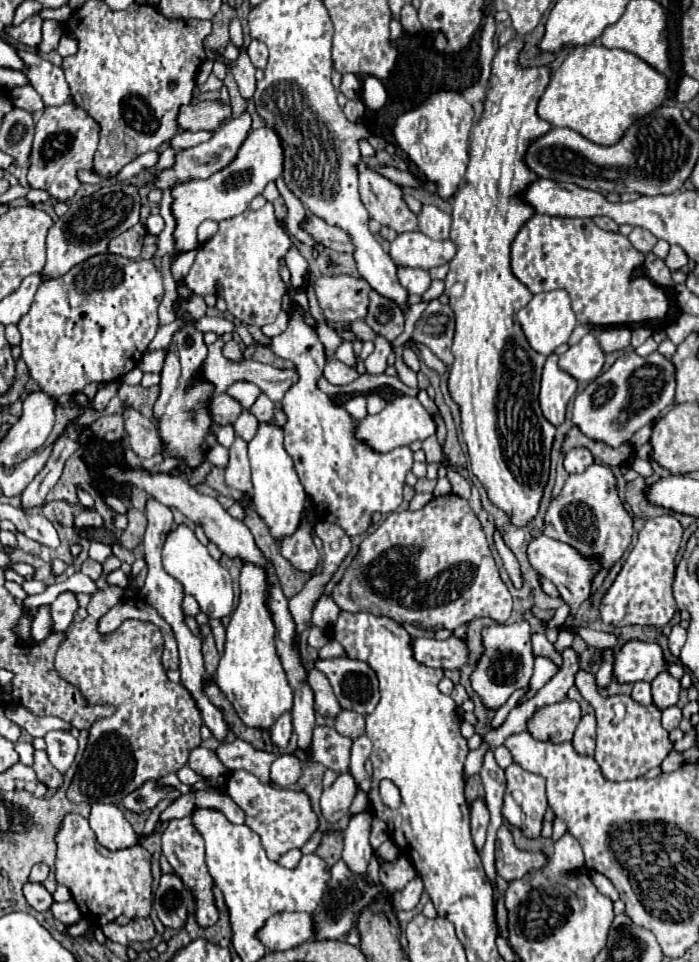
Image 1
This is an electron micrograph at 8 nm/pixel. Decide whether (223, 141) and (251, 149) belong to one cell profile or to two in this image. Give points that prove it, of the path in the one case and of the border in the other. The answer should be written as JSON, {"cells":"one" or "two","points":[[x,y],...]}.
{"cells":"two","points":[[208,178],[213,173],[224,169],[233,161],[239,147],[241,147],[243,141],[245,141],[247,135],[252,130]]}

